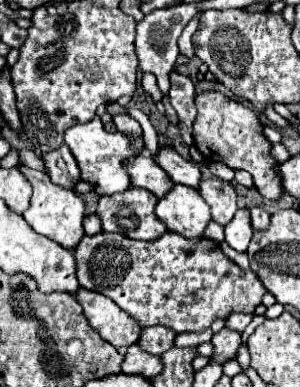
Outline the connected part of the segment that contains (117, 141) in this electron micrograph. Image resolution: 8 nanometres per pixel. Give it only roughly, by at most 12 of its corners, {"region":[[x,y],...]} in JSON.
{"region":[[101,118],[75,124],[65,144],[81,180],[115,194],[129,184],[123,160],[143,140],[109,134]]}

